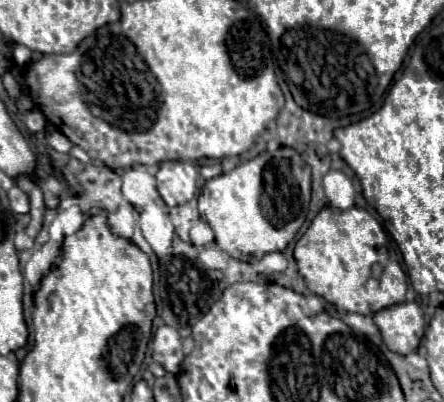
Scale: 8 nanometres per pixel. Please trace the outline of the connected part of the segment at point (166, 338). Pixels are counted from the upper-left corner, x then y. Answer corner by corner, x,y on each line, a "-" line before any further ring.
161,326
153,336
153,360
159,362
167,372
177,374
185,354
181,348
181,336
171,326

